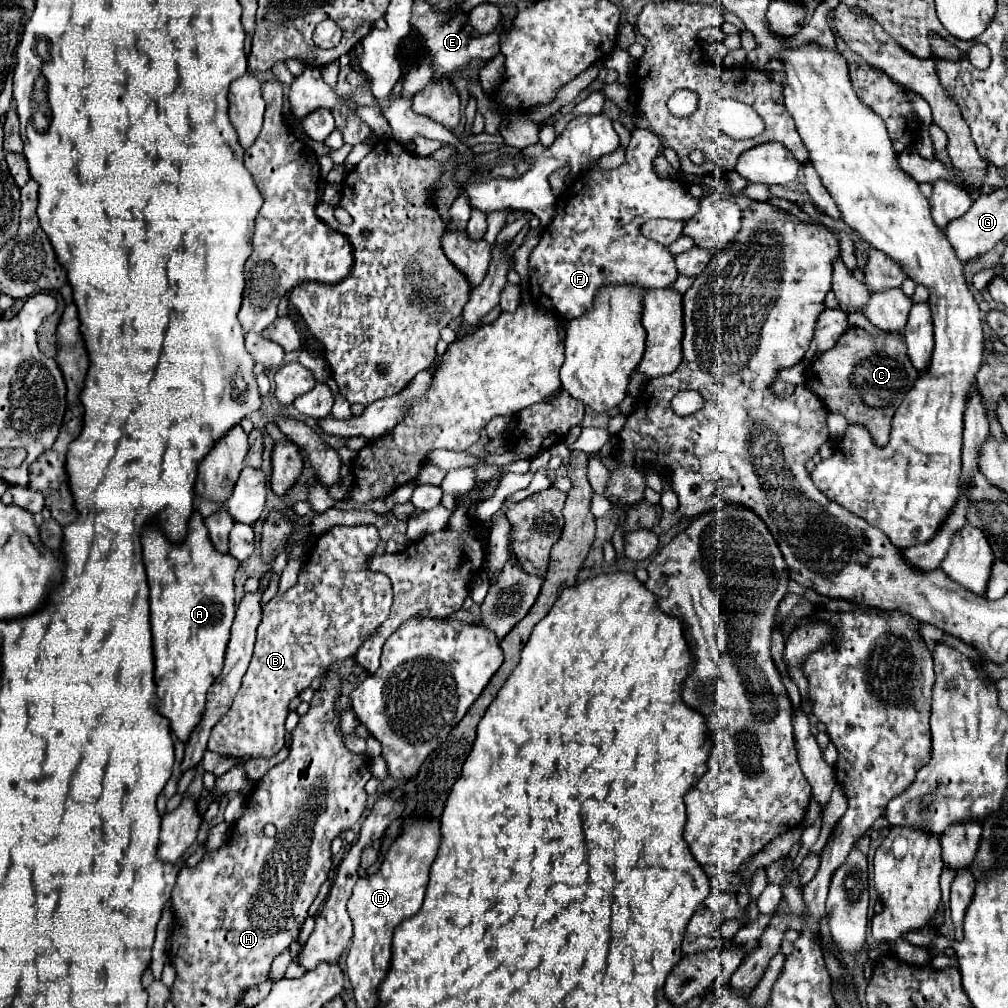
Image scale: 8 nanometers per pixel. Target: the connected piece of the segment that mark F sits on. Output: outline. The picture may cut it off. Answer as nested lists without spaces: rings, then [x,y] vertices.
[[[635,129],[631,133],[631,143],[625,149],[625,163],[615,167],[611,173],[597,171],[591,167],[581,173],[563,193],[565,197],[557,203],[557,213],[549,223],[549,229],[543,233],[539,245],[531,251],[529,257],[529,281],[533,301],[561,319],[571,321],[581,317],[595,301],[595,295],[609,285],[637,285],[643,289],[653,287],[671,287],[679,275],[675,269],[673,253],[641,235],[641,225],[649,219],[667,217],[667,219],[689,219],[699,211],[699,199],[687,193],[687,187],[681,181],[661,179],[653,171],[653,159],[661,151],[659,139],[647,129]]]

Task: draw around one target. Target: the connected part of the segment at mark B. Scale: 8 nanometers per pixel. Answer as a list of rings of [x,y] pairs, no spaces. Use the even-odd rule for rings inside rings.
[[[335,525],[317,539],[309,561],[299,573],[297,585],[293,585],[283,595],[276,595],[263,607],[251,665],[243,675],[243,683],[231,703],[231,709],[211,731],[211,751],[235,759],[273,757],[285,745],[285,719],[289,715],[289,703],[303,689],[307,689],[313,679],[327,673],[333,663],[355,655],[359,645],[363,645],[363,641],[371,637],[371,633],[375,633],[379,625],[383,625],[393,605],[393,589],[387,575],[369,569],[369,559],[375,553],[377,545],[379,531],[373,525]]]

